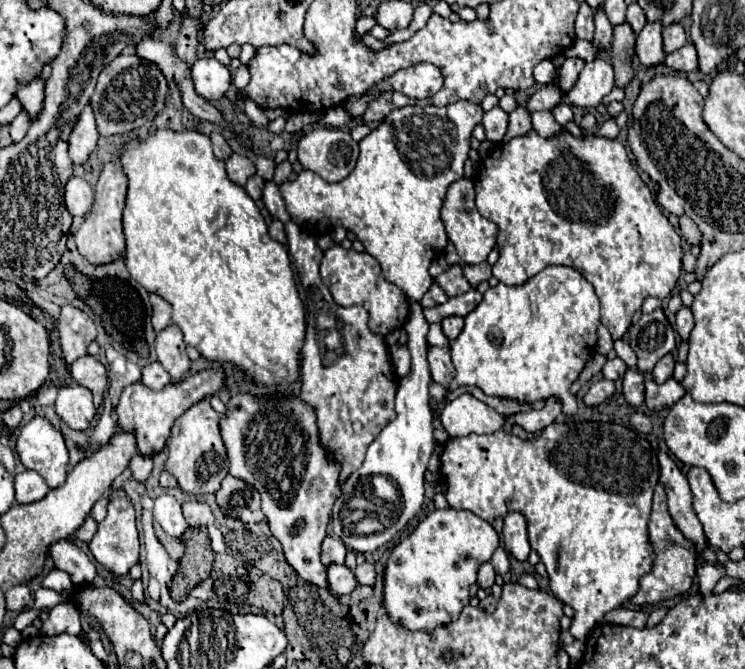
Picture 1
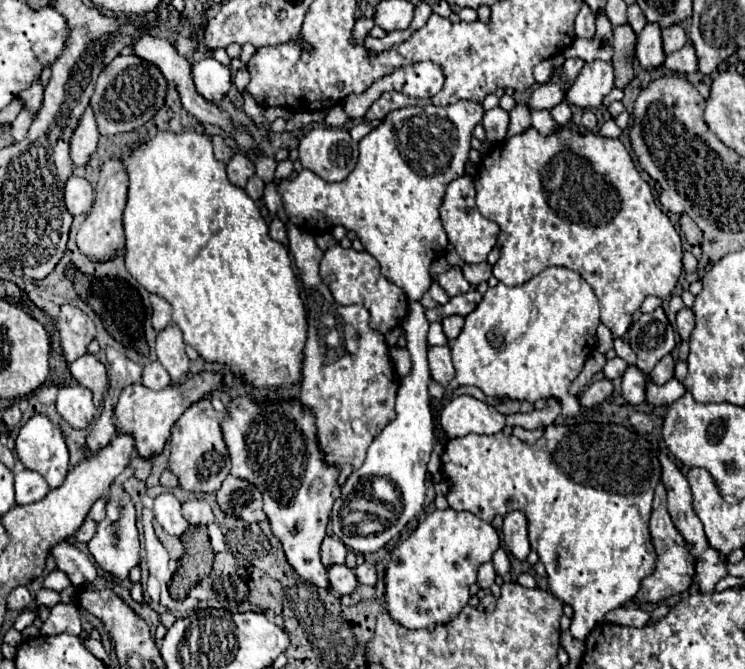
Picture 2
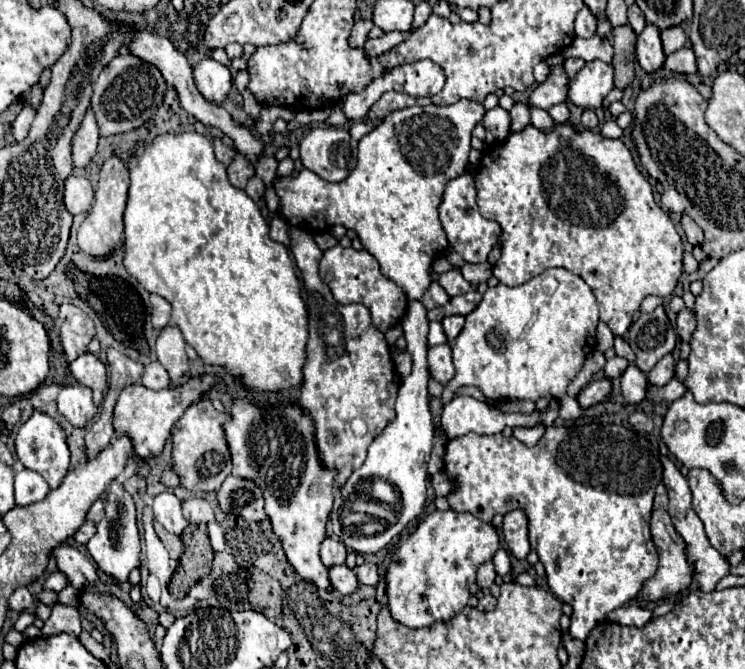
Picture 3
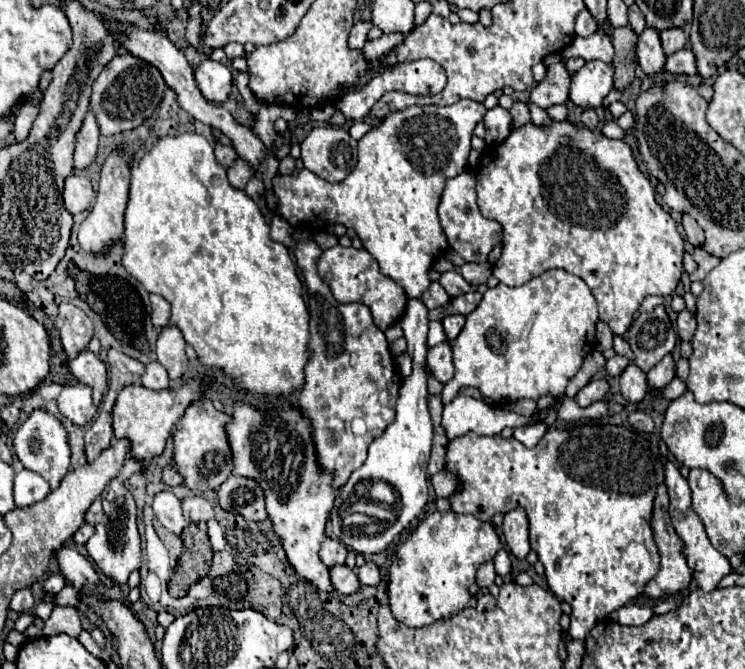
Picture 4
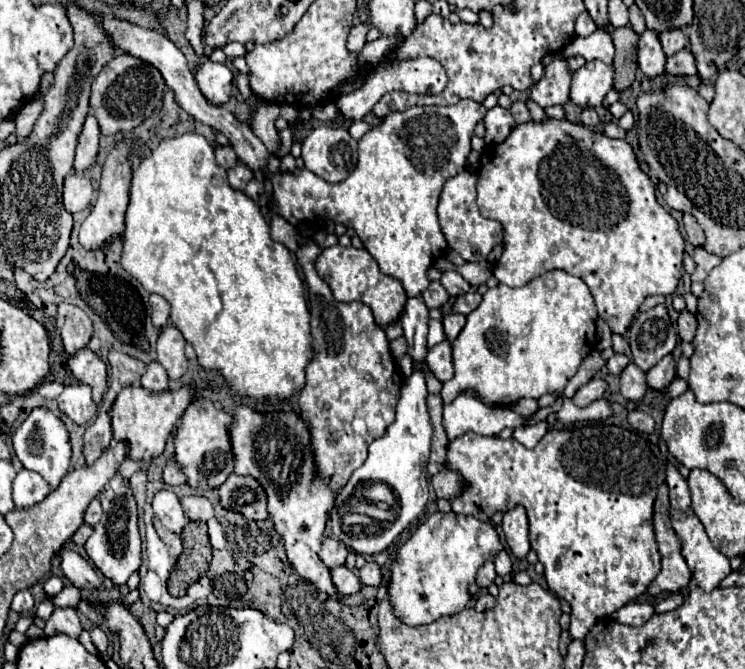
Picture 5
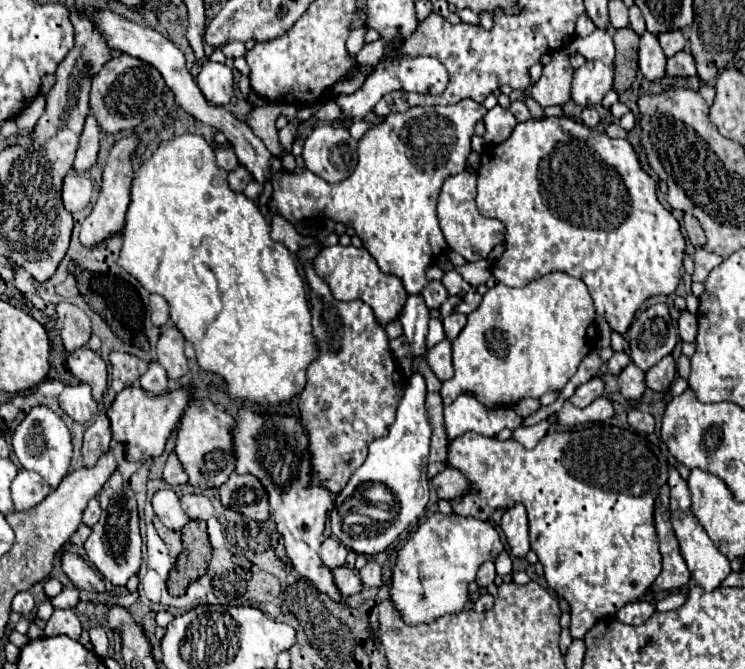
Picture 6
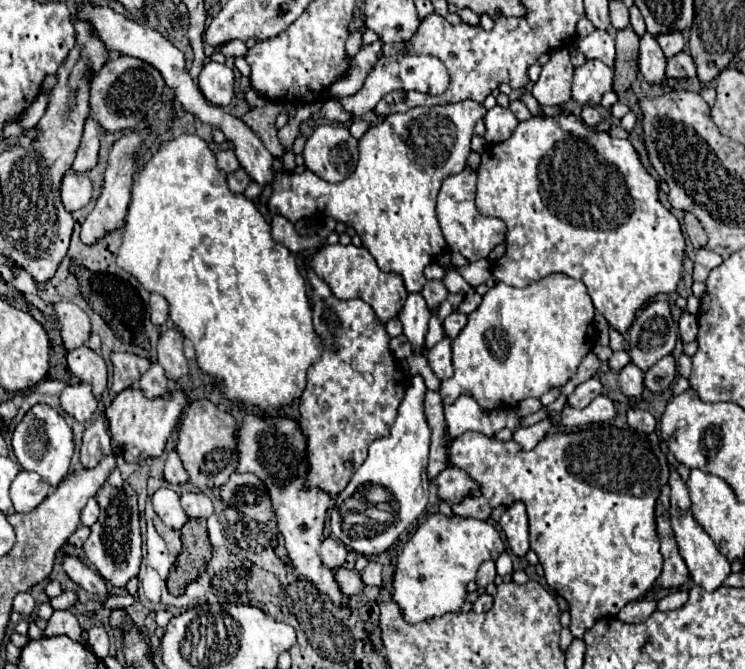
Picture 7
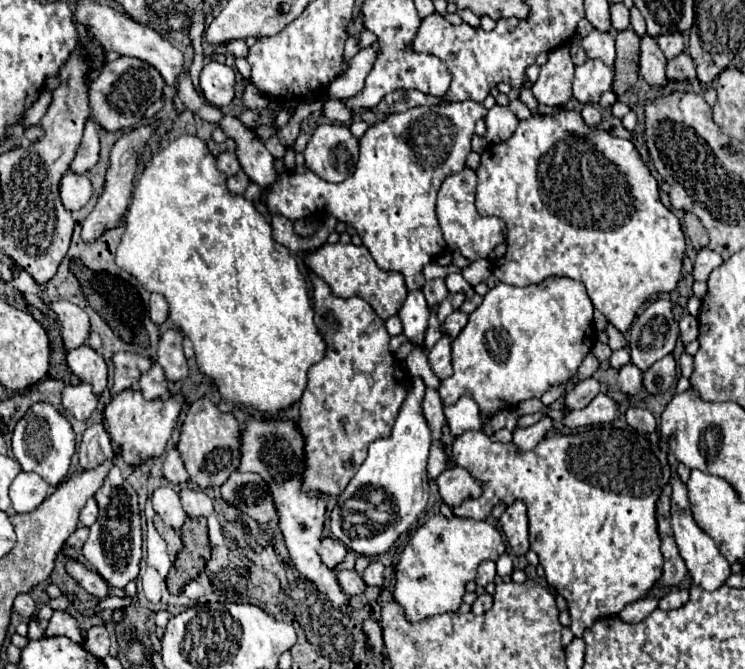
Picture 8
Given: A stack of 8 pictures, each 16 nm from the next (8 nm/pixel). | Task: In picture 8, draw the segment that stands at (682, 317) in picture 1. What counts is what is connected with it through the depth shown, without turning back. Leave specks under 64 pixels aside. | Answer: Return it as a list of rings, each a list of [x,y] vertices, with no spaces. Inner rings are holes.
[[[688,314],[688,316],[684,316],[680,320],[680,338],[682,338],[684,346],[690,344],[698,336],[698,330],[700,330],[700,324],[698,324],[698,320],[694,316]]]

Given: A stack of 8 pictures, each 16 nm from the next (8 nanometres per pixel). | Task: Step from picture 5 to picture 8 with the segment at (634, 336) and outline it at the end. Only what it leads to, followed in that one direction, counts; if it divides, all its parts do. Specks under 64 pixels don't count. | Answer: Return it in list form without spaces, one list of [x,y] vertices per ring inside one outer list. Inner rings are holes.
[[[656,300],[632,322],[628,342],[632,364],[642,372],[648,370],[654,362],[672,354],[678,334],[680,330],[672,314],[672,300]]]

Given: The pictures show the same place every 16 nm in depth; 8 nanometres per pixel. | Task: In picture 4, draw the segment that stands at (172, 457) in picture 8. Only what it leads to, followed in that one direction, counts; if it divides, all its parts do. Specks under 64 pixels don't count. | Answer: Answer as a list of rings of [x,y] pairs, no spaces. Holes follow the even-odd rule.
[[[170,460],[168,466],[164,468],[162,482],[168,484],[168,486],[180,486],[180,484],[184,484],[184,476],[180,476],[180,472],[176,472],[176,464],[174,464],[174,460]]]

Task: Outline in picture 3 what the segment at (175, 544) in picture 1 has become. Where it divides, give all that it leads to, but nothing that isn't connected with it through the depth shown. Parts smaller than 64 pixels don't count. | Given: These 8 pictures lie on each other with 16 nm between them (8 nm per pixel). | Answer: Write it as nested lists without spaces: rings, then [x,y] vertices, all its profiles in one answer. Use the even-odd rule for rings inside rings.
[[[154,520],[154,530],[156,530],[158,538],[164,542],[166,550],[170,552],[170,558],[178,560],[178,558],[180,558],[180,554],[184,552],[184,546],[182,546],[182,540],[180,540],[180,536],[166,532],[166,528],[164,528],[164,526],[162,526],[158,520]]]

